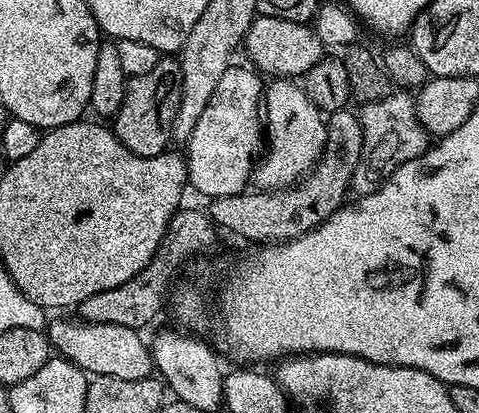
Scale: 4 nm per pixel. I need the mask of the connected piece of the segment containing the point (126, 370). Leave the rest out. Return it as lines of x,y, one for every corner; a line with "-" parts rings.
81,319
74,321
54,321
48,325
50,344
61,356
77,365
87,375
116,375
116,379
139,381
155,372
151,357
151,346
142,342
143,334
136,329
119,325
99,325
87,323

